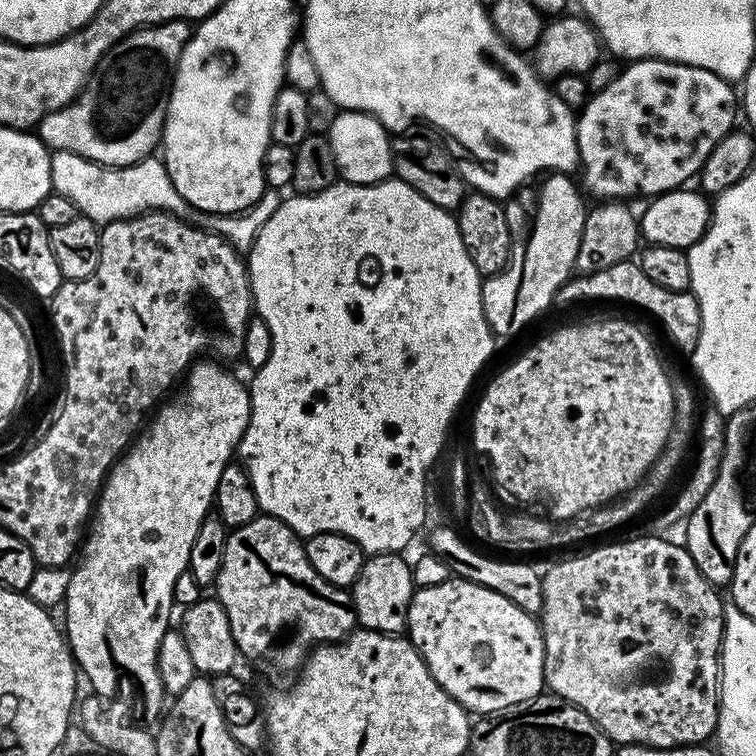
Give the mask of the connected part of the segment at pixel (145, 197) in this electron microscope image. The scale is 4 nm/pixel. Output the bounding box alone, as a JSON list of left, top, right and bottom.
[51,151,282,254]

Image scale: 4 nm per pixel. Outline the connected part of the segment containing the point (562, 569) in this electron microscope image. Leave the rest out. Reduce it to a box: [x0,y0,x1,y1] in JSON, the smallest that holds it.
[542,536,725,748]

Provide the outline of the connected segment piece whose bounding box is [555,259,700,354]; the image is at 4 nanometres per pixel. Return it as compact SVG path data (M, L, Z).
M631 259L620 261L608 269L598 270L588 275L580 274L569 279L568 283L563 284L558 290L555 303L572 304L575 300L625 300L636 308L645 308L646 311L653 312L664 323L669 338L684 351L684 354L691 354L698 346L700 307L696 297L691 291L667 292L664 288L657 287L655 281L648 278L640 269L639 263Z

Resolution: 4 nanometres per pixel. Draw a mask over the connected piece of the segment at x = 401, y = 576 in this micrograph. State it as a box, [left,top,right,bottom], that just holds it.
[350,552,414,634]

